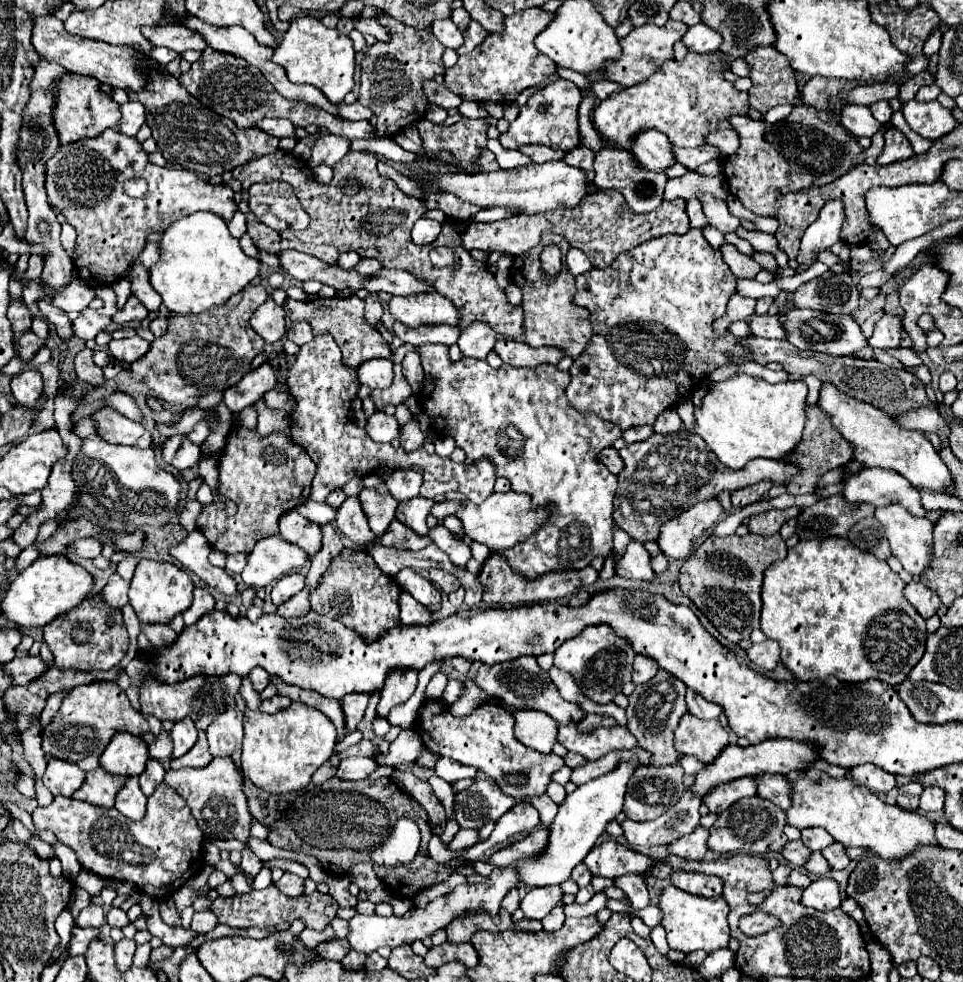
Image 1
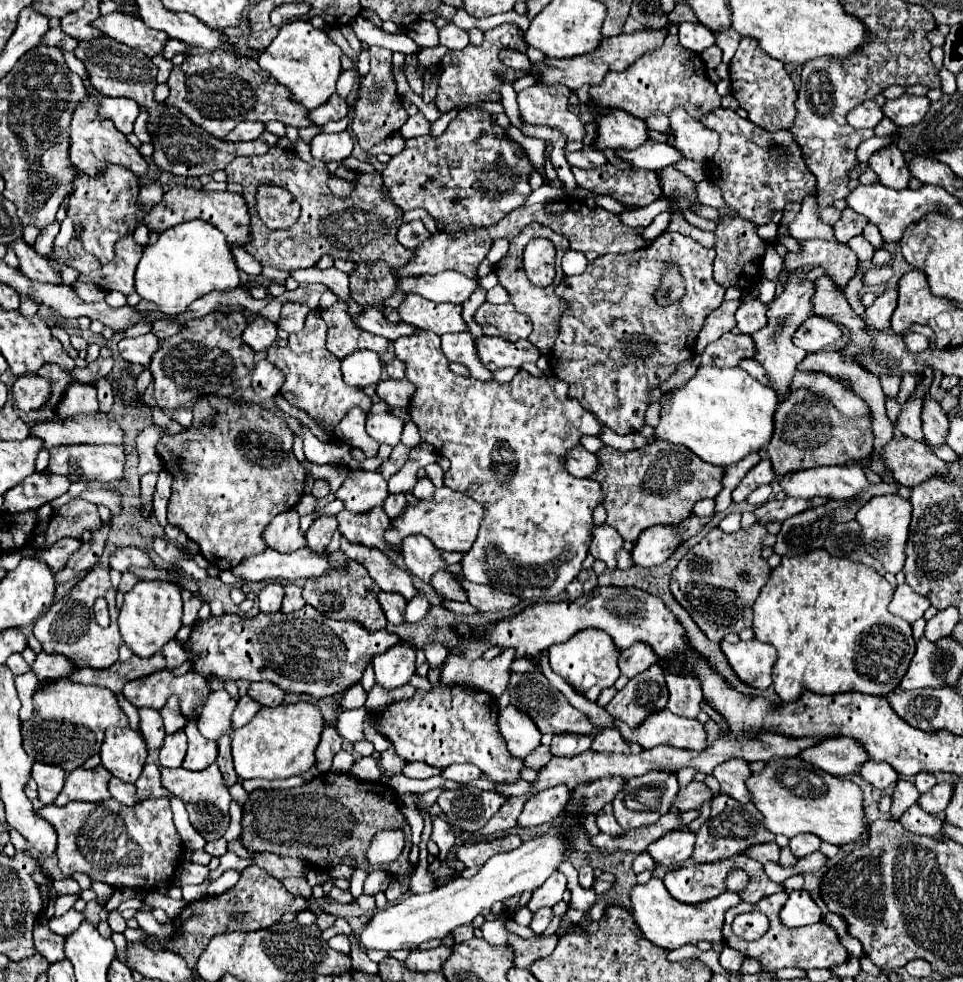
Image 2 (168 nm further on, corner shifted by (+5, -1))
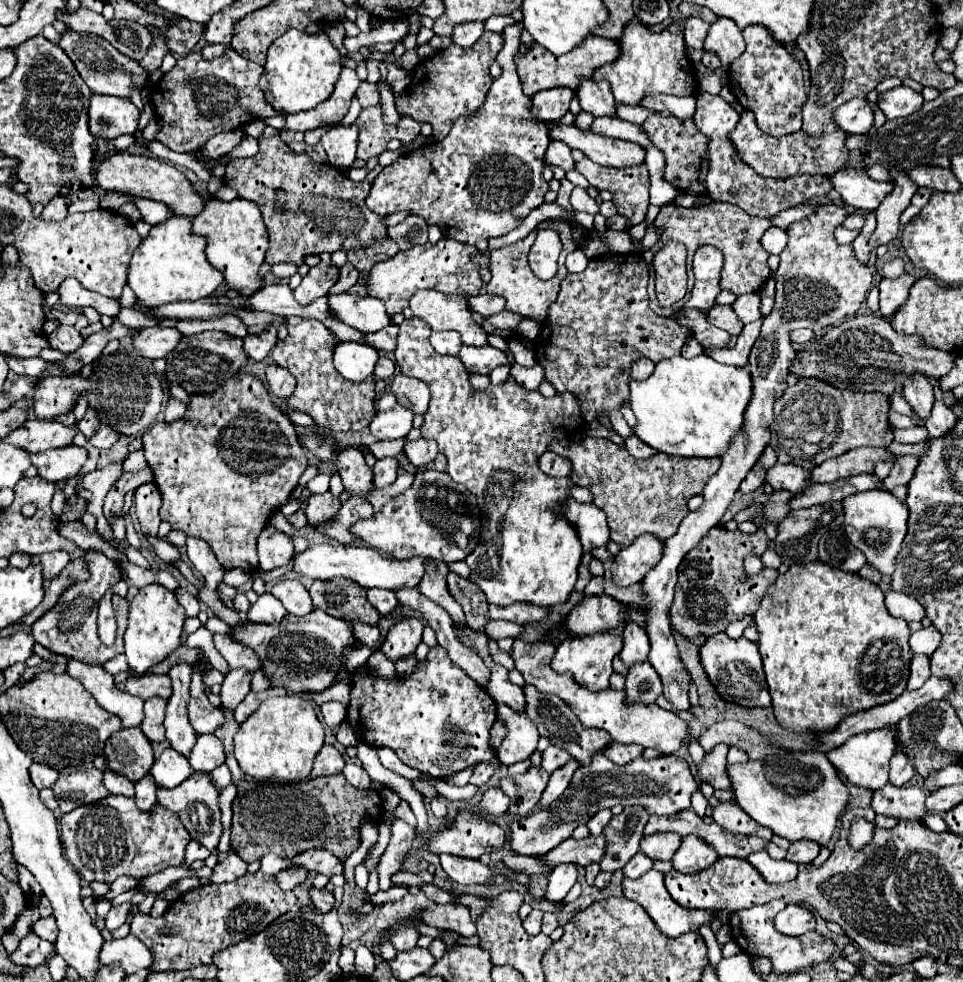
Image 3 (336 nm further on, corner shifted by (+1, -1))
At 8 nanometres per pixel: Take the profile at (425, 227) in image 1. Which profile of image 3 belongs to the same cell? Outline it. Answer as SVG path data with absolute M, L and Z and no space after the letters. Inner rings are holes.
M410 215L400 225L390 227L388 235L390 239L396 241L400 251L406 251L406 249L412 249L414 245L424 245L428 241L428 225L424 217Z

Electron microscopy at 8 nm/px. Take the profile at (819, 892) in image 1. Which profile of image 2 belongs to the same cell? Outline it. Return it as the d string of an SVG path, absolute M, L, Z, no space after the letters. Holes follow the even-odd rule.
M792 891L786 905L780 911L780 921L784 927L804 927L818 923L822 919L820 907L810 899L806 891Z

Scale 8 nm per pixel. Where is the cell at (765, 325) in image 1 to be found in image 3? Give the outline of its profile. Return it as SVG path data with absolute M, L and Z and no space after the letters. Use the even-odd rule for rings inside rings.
M758 293L740 295L740 297L734 301L732 309L734 309L734 313L738 315L738 319L740 319L744 325L762 319L762 313L760 313L760 295L758 295Z

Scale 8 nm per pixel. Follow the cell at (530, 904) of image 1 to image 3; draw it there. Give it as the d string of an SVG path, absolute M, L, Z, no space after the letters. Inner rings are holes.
M568 863L568 865L556 865L552 875L548 877L548 887L544 893L544 901L548 903L560 903L566 893L572 889L572 885L576 883L576 865Z

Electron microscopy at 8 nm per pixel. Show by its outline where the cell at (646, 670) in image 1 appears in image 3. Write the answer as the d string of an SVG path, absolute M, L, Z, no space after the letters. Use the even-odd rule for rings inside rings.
M628 623L624 627L624 647L622 647L622 653L620 653L620 659L622 663L630 669L632 665L636 663L644 663L648 659L648 653L650 653L650 637L644 629L640 629L640 625L632 625Z

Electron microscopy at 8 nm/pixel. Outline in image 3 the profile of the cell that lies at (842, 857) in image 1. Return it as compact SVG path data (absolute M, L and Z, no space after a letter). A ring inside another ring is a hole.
M758 851L752 853L752 857L748 857L748 861L764 875L766 881L770 883L786 883L790 879L794 879L798 875L798 865L790 863L790 861L776 861L772 859L766 851Z

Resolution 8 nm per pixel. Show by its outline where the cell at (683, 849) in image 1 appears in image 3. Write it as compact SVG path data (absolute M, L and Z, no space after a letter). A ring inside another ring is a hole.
M654 833L654 835L642 837L640 849L652 861L672 861L680 843L682 843L682 837L676 833Z

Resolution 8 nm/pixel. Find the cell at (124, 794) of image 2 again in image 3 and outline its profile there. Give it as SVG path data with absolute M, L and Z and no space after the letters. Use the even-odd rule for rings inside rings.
M110 769L104 771L104 785L112 795L124 795L124 797L134 797L134 783L126 779L124 775L112 773Z

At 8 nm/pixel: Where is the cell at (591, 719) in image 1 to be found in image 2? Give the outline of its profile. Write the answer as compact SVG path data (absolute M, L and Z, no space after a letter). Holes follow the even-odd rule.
M566 733L566 735L554 735L552 743L550 743L550 753L554 757L572 757L572 755L580 755L584 751L590 749L590 743L594 739L592 735L574 735L574 733Z

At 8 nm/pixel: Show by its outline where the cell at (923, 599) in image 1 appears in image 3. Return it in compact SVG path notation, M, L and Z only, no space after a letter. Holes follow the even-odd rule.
M888 591L886 593L886 607L888 607L890 615L906 619L906 621L922 621L926 617L924 605L920 605L916 601L916 597L906 595L906 593Z

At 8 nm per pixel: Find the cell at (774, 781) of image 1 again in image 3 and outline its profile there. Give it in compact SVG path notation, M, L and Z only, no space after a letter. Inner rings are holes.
M718 745L716 749L712 749L712 753L708 753L698 767L698 779L710 783L714 789L732 791L732 781L726 771L728 765L726 755L728 755L728 745Z

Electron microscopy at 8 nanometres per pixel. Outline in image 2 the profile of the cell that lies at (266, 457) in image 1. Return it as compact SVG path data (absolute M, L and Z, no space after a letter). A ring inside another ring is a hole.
M214 391L210 397L200 397L192 405L194 423L176 435L164 429L162 439L156 445L164 469L174 477L172 497L168 501L168 523L180 527L192 541L200 545L200 553L208 563L218 569L232 569L244 557L262 553L266 549L262 531L278 513L292 509L304 493L304 467L292 453L294 433L288 423L272 411L240 397L234 399L224 391Z

